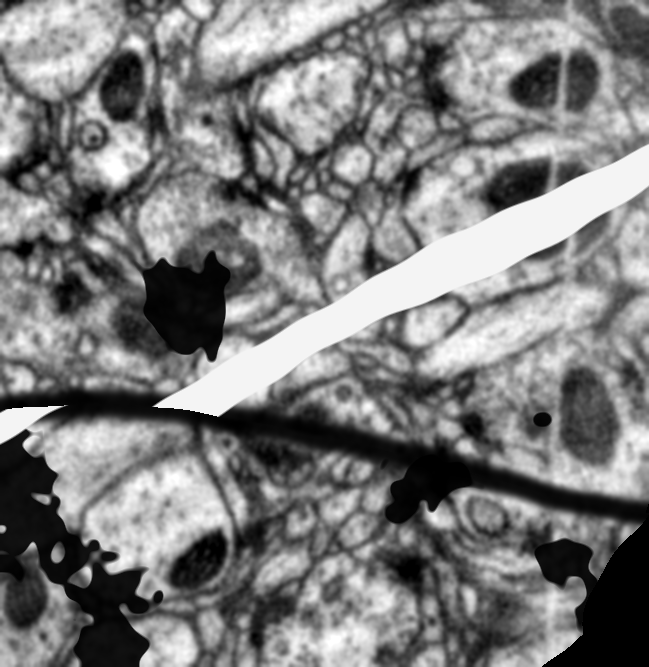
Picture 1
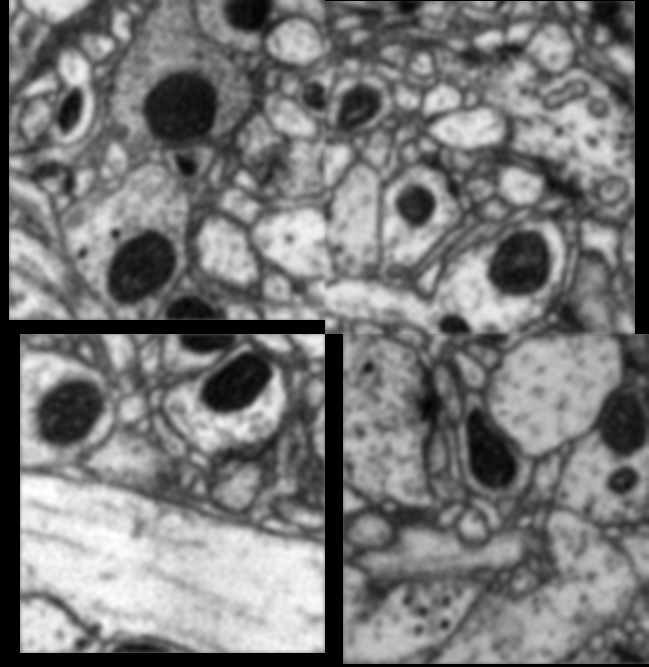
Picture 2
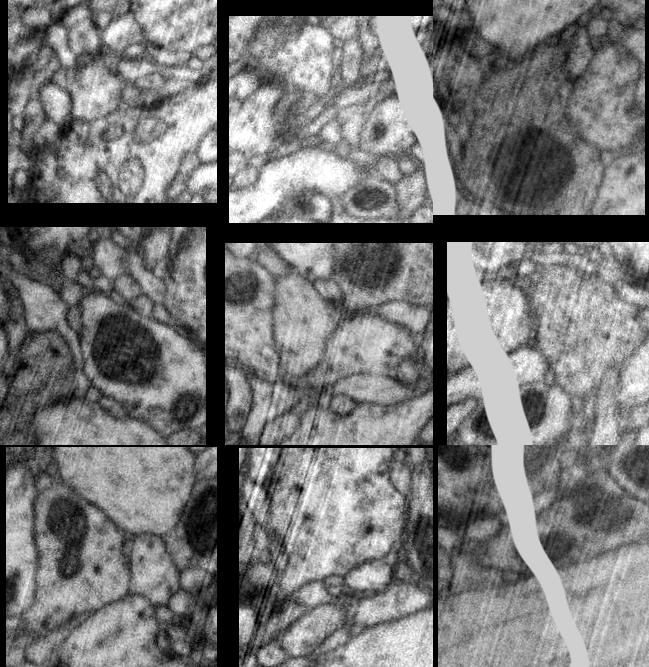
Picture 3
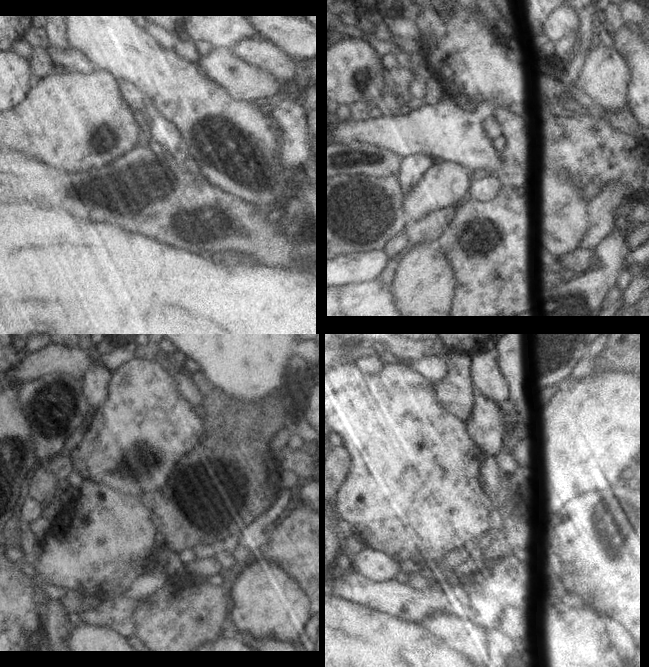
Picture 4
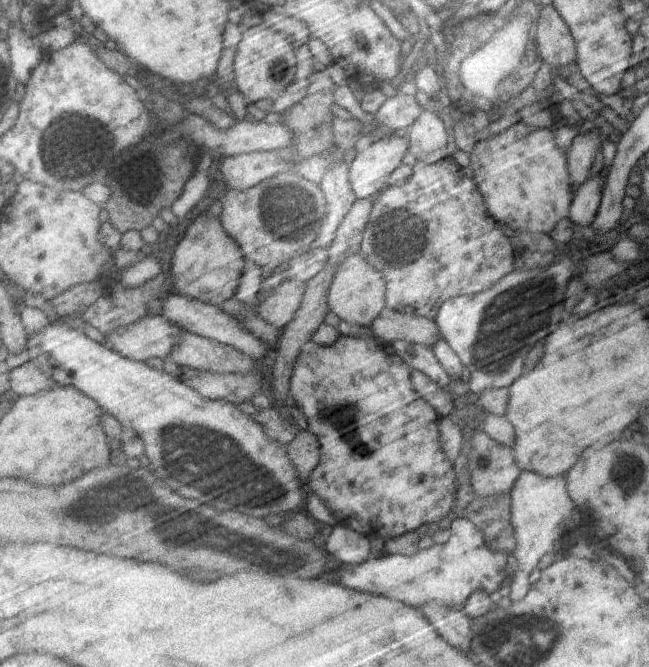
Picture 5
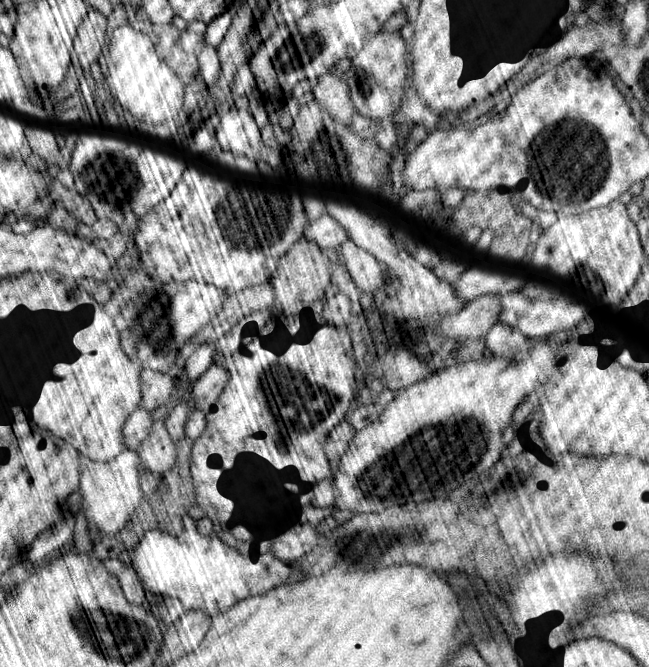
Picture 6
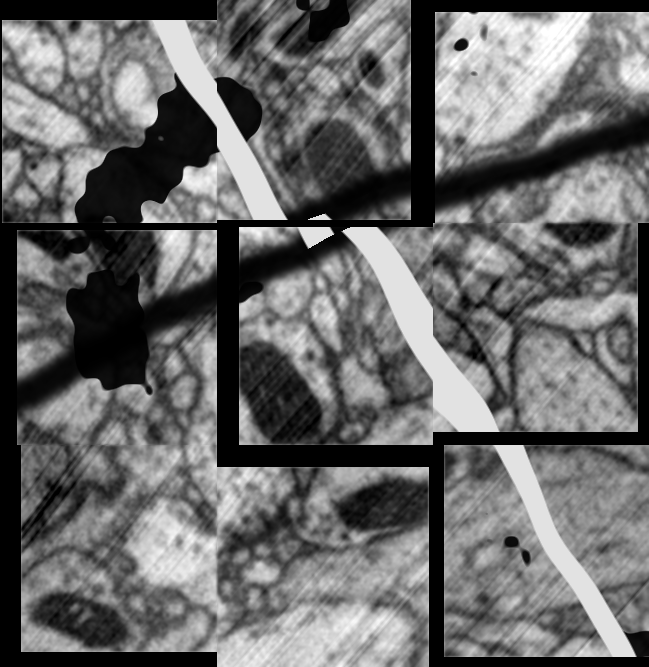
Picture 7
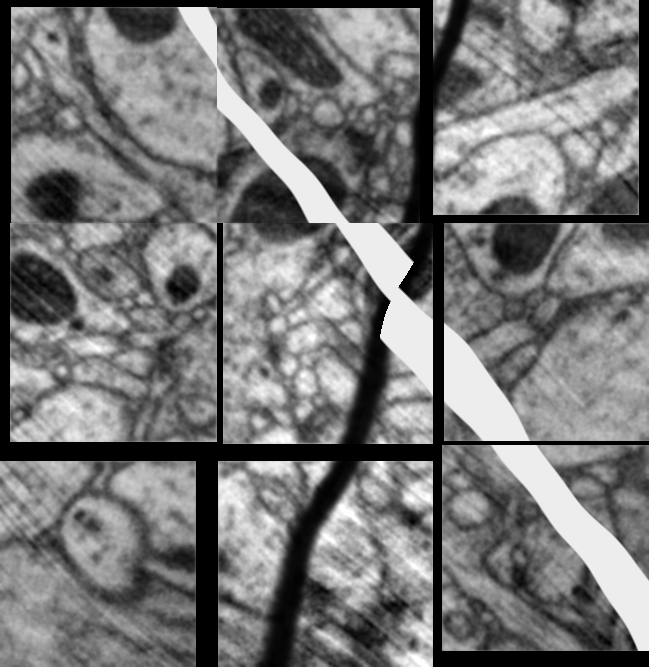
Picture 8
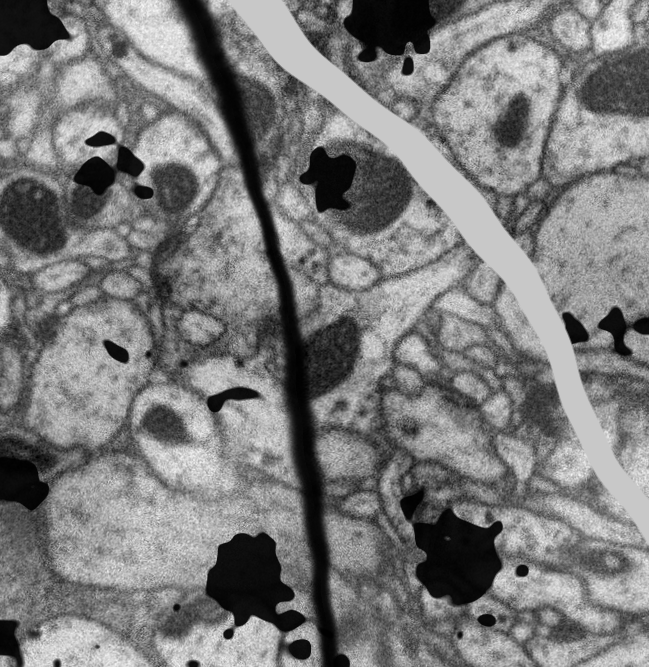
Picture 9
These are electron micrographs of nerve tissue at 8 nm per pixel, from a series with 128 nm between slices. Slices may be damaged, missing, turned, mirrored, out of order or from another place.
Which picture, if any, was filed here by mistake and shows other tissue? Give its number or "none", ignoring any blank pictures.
1

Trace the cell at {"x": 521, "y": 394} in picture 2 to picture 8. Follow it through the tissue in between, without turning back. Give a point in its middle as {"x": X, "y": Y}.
{"x": 599, "y": 396}

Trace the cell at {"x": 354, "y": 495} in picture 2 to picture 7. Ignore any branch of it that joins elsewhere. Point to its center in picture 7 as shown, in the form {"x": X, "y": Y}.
{"x": 259, "y": 572}

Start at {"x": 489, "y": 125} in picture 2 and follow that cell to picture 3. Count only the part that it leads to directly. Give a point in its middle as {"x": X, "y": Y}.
{"x": 308, "y": 170}

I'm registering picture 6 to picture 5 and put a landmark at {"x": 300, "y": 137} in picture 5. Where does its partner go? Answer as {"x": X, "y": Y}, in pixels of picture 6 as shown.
{"x": 336, "y": 169}

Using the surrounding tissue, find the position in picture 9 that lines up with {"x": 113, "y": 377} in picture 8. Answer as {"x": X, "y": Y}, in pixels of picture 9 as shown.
{"x": 114, "y": 300}

